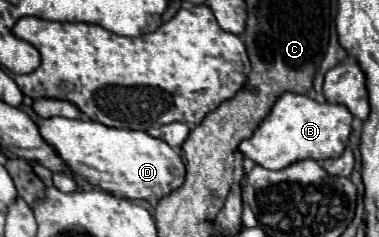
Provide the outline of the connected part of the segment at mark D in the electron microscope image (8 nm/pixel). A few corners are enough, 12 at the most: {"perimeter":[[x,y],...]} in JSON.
{"perimeter":[[49,118],[71,172],[155,202],[185,182],[175,148],[141,130]]}

